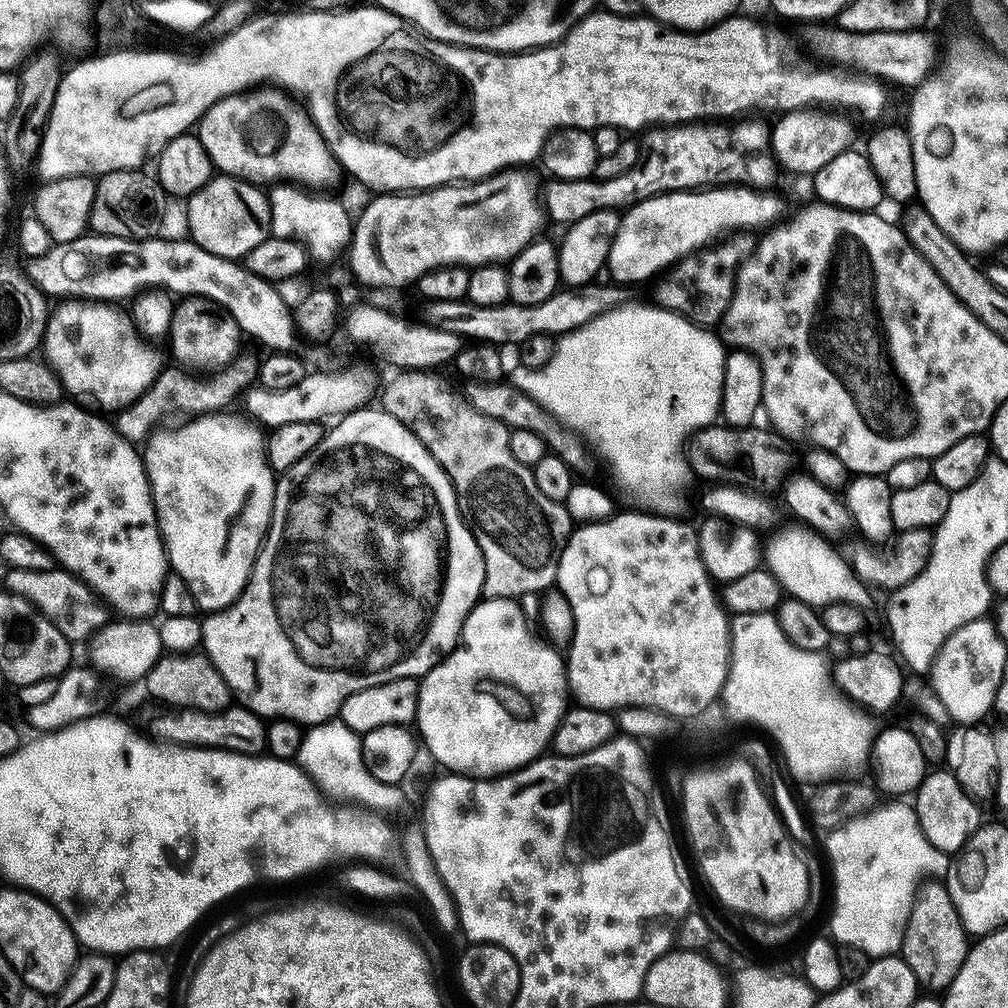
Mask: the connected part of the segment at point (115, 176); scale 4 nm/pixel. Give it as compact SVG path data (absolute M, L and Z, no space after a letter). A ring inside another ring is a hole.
M147 171L111 172L96 180L88 228L98 236L144 240L156 231L160 220L162 189Z

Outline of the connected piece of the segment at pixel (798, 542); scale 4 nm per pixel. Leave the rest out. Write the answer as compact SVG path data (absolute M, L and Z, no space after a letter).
M795 526L796 528L780 528L768 540L768 545L762 548L762 560L767 571L771 572L772 577L780 583L781 589L789 597L800 600L802 603L811 605L817 610L822 610L828 604L852 604L856 608L867 609L872 596L869 585L857 575L857 569L847 564L834 549L831 548L829 541L820 533L812 531L807 526Z

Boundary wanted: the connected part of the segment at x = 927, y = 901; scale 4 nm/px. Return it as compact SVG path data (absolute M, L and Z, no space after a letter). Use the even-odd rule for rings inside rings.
M940 882L927 883L917 895L908 919L908 929L900 943L902 959L910 970L914 970L917 985L921 989L929 988L932 994L943 993L954 982L958 970L962 970L969 947L968 931L962 926L947 887Z

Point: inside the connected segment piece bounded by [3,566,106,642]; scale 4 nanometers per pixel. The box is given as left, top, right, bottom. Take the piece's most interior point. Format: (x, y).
(67, 602)

